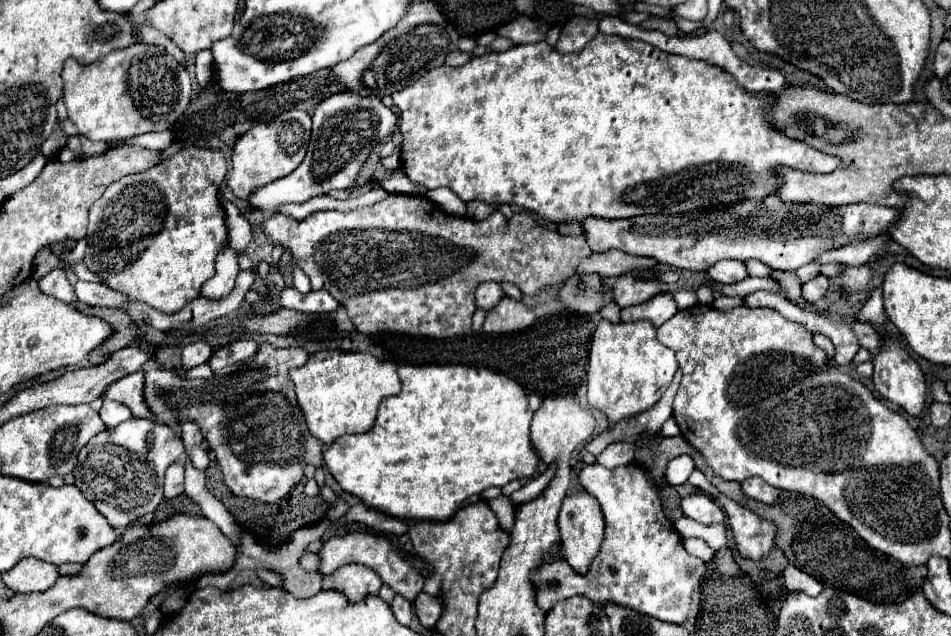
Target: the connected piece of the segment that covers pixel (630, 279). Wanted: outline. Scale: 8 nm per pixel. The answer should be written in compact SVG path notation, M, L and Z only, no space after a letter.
M621 275L613 285L613 301L623 309L623 307L645 303L663 291L665 289L659 287L657 281L641 281L635 279L633 275Z

